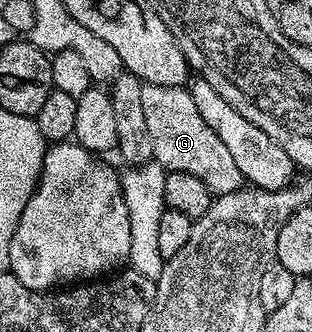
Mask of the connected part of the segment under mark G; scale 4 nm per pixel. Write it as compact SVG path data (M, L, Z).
M143 83L142 89L141 107L148 121L149 136L152 137L153 162L159 163L167 171L192 173L192 177L200 177L214 197L242 190L244 180L236 160L232 153L228 153L224 141L212 133L204 117L200 117L189 90L185 86L169 87L151 83Z

